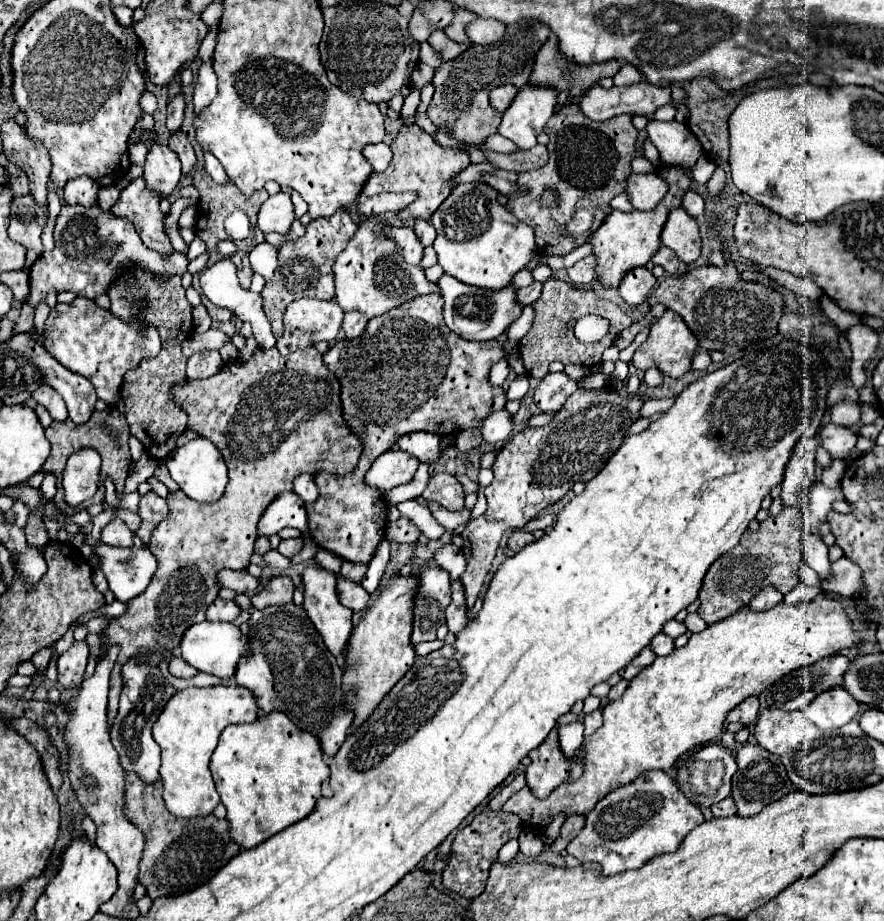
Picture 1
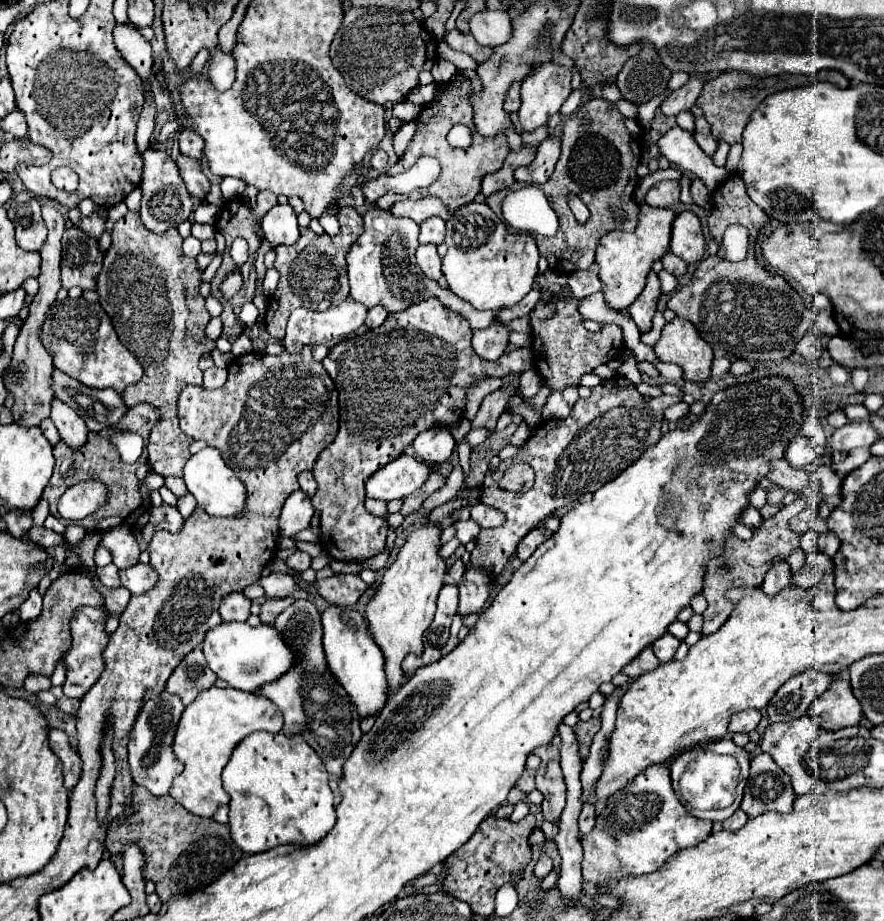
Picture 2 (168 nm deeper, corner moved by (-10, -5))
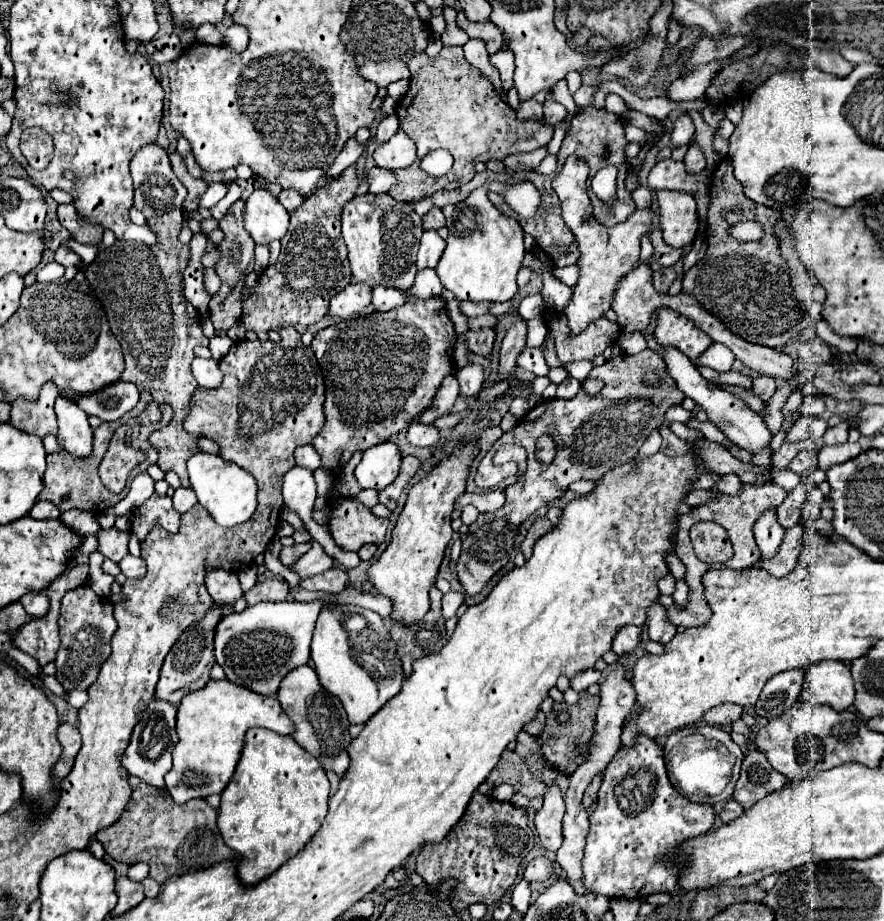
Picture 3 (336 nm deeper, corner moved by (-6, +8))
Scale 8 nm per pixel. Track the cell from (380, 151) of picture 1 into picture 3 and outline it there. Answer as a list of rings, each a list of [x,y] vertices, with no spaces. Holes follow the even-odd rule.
[[[387,114],[387,116],[381,120],[381,124],[377,126],[377,130],[375,130],[375,140],[377,140],[379,144],[383,144],[383,142],[387,142],[397,130],[399,130],[399,120],[397,120],[397,116],[395,116],[395,114]]]

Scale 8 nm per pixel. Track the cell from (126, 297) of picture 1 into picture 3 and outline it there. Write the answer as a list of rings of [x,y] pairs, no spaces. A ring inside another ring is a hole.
[[[179,208],[165,212],[159,218],[151,218],[149,226],[153,228],[153,232],[157,234],[157,244],[155,248],[145,248],[145,252],[139,254],[137,248],[129,248],[131,252],[127,254],[125,246],[113,246],[113,248],[105,248],[103,252],[97,254],[95,262],[89,264],[85,268],[85,276],[89,280],[89,286],[93,288],[95,296],[101,300],[105,314],[109,318],[111,324],[111,332],[117,336],[117,340],[123,346],[123,356],[125,356],[125,370],[121,380],[125,382],[133,382],[139,390],[147,390],[151,392],[153,400],[157,402],[165,402],[173,408],[173,420],[169,426],[157,430],[151,434],[151,444],[159,450],[159,462],[157,466],[161,470],[173,470],[179,478],[181,478],[181,486],[189,488],[189,478],[187,478],[187,460],[197,454],[201,448],[197,444],[197,440],[201,436],[197,434],[187,434],[183,430],[183,420],[187,418],[189,410],[191,410],[191,398],[197,390],[195,378],[191,376],[191,362],[195,358],[193,348],[195,346],[207,346],[209,340],[203,336],[201,330],[201,322],[199,322],[199,314],[197,310],[185,300],[183,296],[183,270],[189,262],[189,246],[179,242],[179,230],[183,224],[183,212]]]

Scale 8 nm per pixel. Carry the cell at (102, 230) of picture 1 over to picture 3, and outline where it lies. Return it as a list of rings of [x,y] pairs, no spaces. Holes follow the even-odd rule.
[[[61,246],[57,252],[55,252],[55,262],[63,264],[63,266],[79,266],[81,264],[81,258],[67,246]]]

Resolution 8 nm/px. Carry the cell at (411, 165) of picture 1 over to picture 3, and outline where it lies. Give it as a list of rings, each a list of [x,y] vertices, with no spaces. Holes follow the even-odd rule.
[[[445,46],[435,60],[429,60],[425,52],[415,54],[409,60],[409,72],[409,92],[397,102],[395,110],[399,116],[399,128],[417,144],[419,160],[413,166],[395,172],[399,184],[389,192],[395,200],[411,202],[427,198],[439,190],[457,190],[473,178],[475,162],[491,158],[503,160],[509,154],[533,152],[547,146],[553,138],[553,126],[537,120],[519,120],[497,96],[489,78],[465,60],[461,46]],[[437,148],[447,148],[455,158],[449,174],[439,178],[425,174],[419,168],[421,158]]]

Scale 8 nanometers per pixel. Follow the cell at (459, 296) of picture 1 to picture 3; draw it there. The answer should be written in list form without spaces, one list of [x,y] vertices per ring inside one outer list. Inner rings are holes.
[[[481,328],[481,330],[467,330],[463,334],[463,340],[469,348],[471,354],[477,356],[489,356],[493,350],[493,342],[495,342],[495,332],[491,328]]]

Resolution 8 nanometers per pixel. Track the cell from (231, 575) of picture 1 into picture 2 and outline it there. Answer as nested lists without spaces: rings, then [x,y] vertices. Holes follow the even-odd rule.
[[[269,573],[267,577],[261,577],[259,585],[265,589],[265,597],[269,597],[269,599],[287,597],[287,595],[291,595],[291,591],[295,591],[299,587],[293,581],[293,577],[273,577],[273,573]]]

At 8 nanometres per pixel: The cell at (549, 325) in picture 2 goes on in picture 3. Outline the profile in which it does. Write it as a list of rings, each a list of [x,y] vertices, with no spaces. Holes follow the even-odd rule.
[[[555,316],[547,322],[549,334],[555,338],[557,356],[561,362],[569,364],[575,360],[593,360],[595,356],[603,354],[603,350],[617,342],[619,326],[611,324],[607,318],[599,318],[589,324],[579,336],[569,334],[567,318]]]

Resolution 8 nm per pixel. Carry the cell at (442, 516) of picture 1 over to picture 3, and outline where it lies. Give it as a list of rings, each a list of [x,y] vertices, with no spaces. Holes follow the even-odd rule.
[[[487,490],[487,492],[481,492],[481,494],[465,492],[457,500],[457,508],[459,506],[463,508],[467,504],[475,504],[475,508],[479,512],[497,512],[505,504],[505,492],[503,490]]]

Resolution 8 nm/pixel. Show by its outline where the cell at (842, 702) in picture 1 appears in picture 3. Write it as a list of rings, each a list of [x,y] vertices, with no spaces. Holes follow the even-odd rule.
[[[825,660],[807,666],[801,700],[811,704],[829,704],[837,712],[843,712],[853,704],[853,696],[855,688],[847,664]]]

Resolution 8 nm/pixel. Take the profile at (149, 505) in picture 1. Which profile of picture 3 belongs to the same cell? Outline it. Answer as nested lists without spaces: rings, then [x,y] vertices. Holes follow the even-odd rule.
[[[153,494],[139,510],[135,512],[135,518],[131,522],[131,530],[137,534],[137,538],[143,542],[145,536],[155,528],[161,526],[167,532],[175,534],[179,532],[179,520],[181,514],[173,508],[173,502],[167,494]]]

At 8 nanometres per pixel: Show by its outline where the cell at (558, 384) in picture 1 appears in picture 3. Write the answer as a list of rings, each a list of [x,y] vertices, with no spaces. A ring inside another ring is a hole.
[[[567,378],[563,380],[559,386],[557,386],[557,394],[555,398],[561,398],[561,400],[571,400],[575,394],[577,394],[577,380],[575,378]]]

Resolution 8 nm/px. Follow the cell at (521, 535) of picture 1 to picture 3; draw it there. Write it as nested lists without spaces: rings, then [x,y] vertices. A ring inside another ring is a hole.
[[[539,518],[539,520],[535,520],[535,522],[531,524],[531,528],[527,530],[527,536],[525,536],[523,544],[521,544],[521,552],[523,552],[523,556],[525,556],[527,560],[531,558],[531,552],[533,552],[535,542],[537,542],[541,536],[545,536],[547,532],[551,532],[553,528],[555,528],[553,522],[547,520],[547,518]]]

